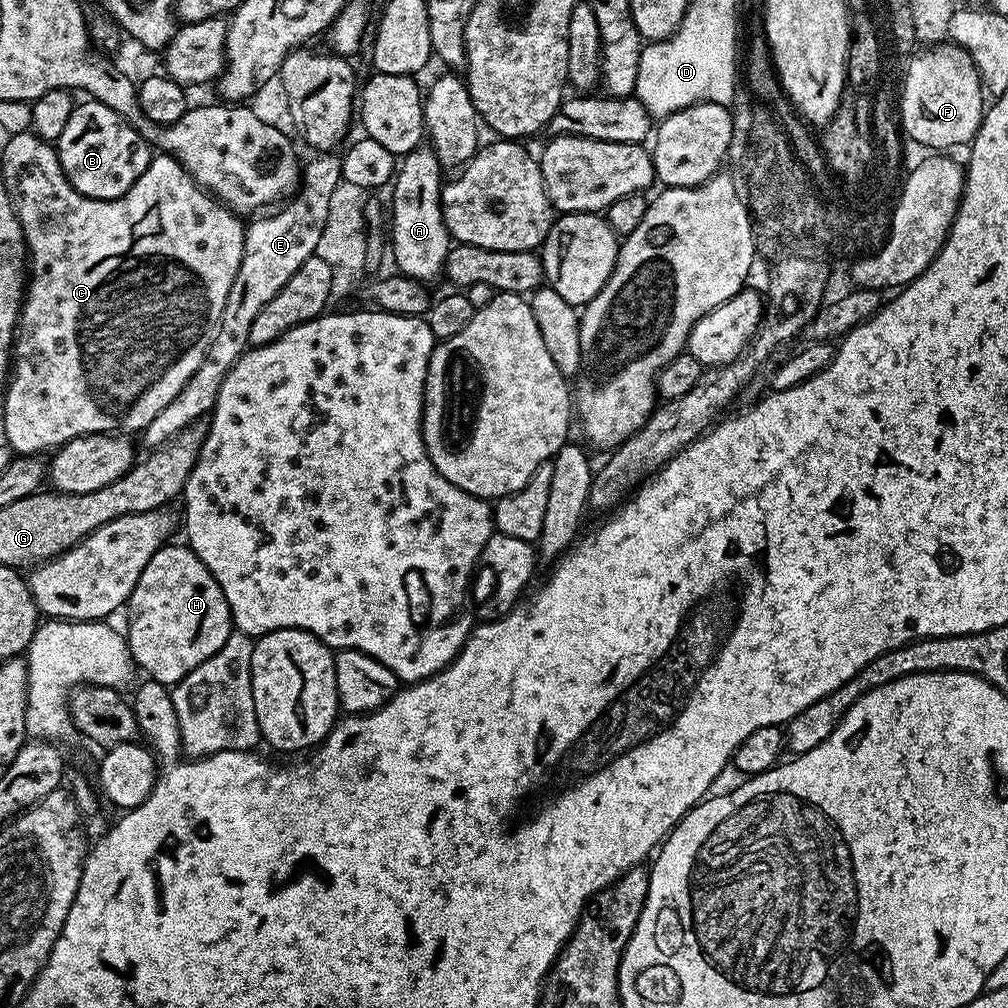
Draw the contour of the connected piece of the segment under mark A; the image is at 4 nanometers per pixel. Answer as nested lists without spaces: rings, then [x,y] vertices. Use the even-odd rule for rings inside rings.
[[[417,150],[408,153],[399,161],[392,188],[390,206],[390,256],[396,259],[401,273],[411,280],[429,282],[436,280],[445,271],[448,263],[450,237],[444,221],[444,207],[440,190],[446,183],[445,173],[436,153],[432,150]]]

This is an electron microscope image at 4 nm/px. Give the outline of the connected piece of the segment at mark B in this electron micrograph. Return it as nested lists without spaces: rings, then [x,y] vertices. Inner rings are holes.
[[[91,98],[85,104],[77,103],[70,114],[70,122],[66,122],[66,130],[62,130],[60,139],[54,147],[66,178],[83,196],[95,200],[113,200],[130,186],[146,170],[154,152],[147,140],[144,140],[110,106]]]

